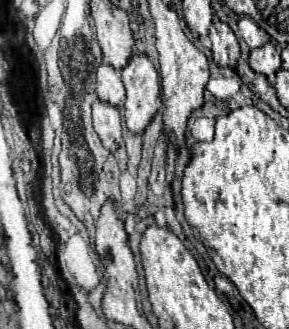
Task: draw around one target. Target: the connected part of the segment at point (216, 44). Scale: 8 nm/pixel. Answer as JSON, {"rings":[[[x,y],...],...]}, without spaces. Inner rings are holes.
{"rings":[[[220,20],[212,22],[208,36],[212,40],[212,56],[214,62],[222,68],[236,68],[236,60],[240,56],[240,46],[238,46],[238,38],[234,36],[232,28]]]}

